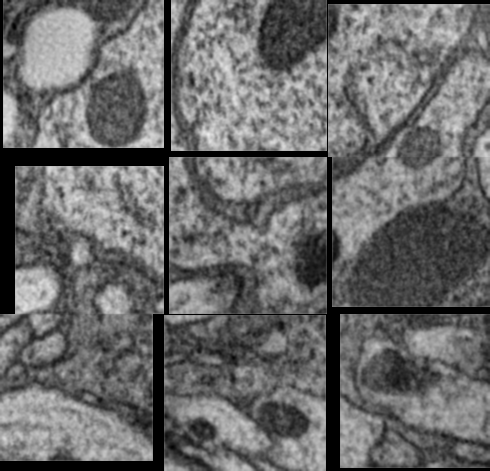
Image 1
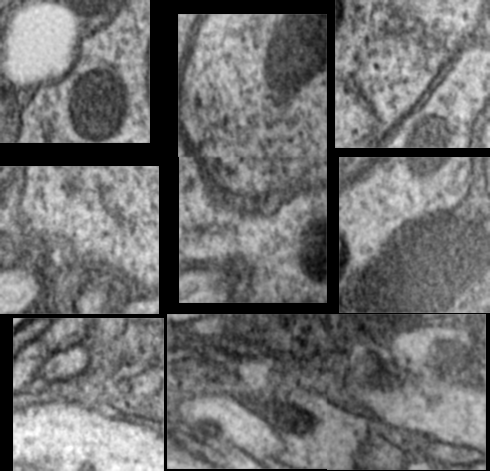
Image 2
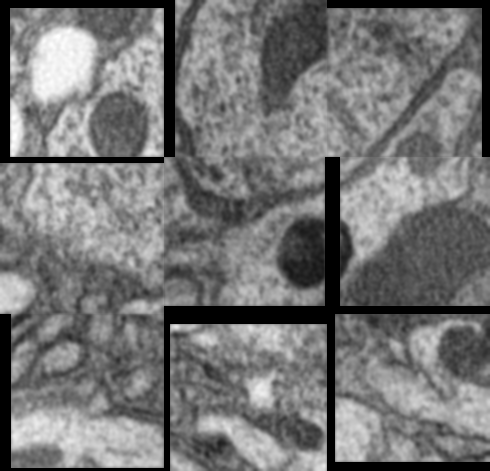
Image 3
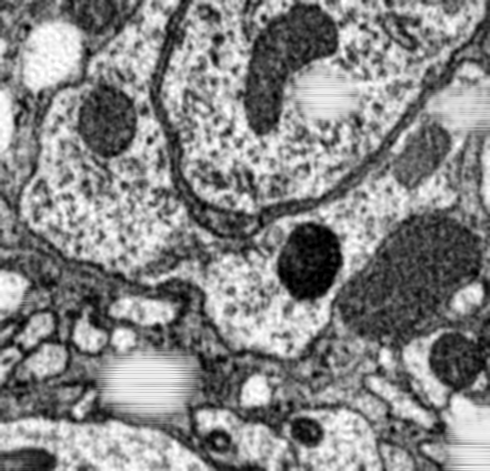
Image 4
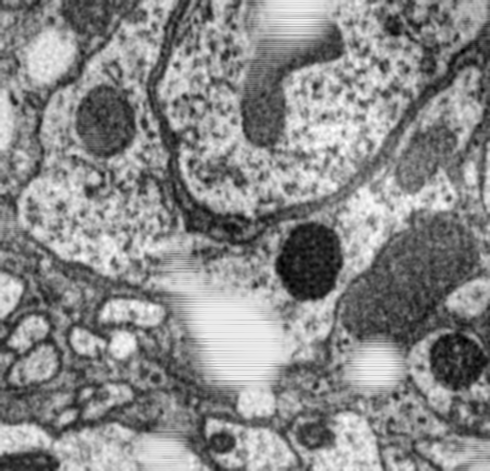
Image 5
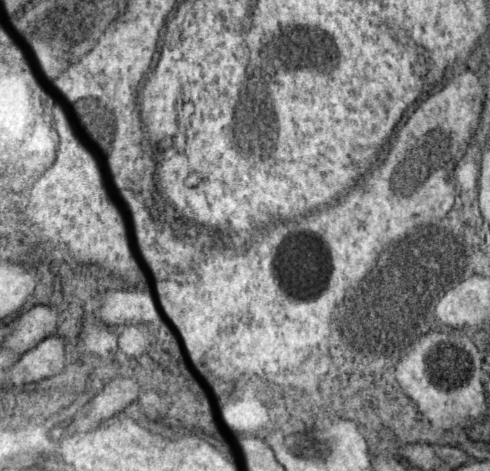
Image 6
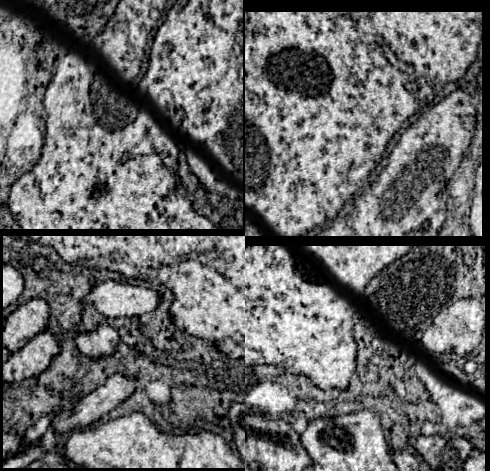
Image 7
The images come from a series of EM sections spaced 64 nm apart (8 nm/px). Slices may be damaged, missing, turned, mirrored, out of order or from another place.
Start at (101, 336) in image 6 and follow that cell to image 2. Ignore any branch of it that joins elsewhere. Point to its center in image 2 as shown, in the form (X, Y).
(92, 307)

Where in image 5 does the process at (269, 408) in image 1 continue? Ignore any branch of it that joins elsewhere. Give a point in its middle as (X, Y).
(339, 453)

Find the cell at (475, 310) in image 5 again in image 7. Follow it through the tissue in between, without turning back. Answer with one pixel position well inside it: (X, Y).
(458, 328)

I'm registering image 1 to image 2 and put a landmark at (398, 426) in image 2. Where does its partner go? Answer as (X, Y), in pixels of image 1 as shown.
(416, 424)

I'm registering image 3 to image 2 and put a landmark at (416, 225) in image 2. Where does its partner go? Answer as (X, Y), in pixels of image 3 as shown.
(417, 218)

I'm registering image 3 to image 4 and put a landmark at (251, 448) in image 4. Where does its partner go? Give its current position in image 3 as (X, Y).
(257, 457)

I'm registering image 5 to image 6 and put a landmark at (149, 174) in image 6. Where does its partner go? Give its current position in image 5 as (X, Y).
(164, 165)

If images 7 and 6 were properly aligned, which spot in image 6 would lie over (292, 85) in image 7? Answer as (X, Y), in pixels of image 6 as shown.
(302, 66)

